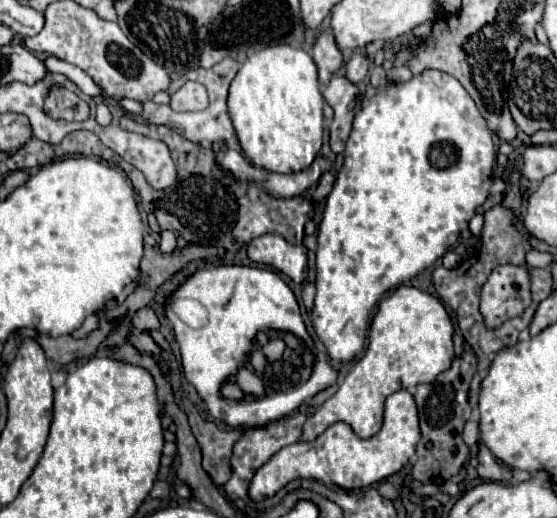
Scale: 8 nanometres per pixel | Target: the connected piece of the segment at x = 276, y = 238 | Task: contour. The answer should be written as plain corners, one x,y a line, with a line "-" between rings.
264,234
248,244
248,258
272,266
286,274
292,282
302,284
307,269
308,249
304,244
296,246
284,240
280,234

